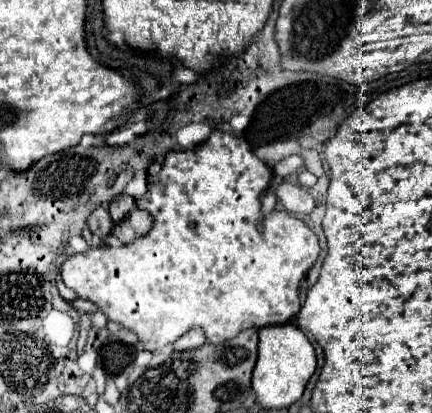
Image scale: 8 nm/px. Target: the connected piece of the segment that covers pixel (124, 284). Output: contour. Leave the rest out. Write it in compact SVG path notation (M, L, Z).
M215 129L209 135L209 139L205 143L201 143L197 149L191 149L191 151L169 151L165 161L163 161L163 169L161 169L159 177L161 177L161 183L159 185L151 185L149 183L147 195L141 201L137 201L139 209L145 209L145 211L149 211L153 215L153 219L155 219L153 229L147 235L143 235L141 239L133 241L131 245L123 245L123 247L103 245L99 249L91 247L85 253L71 255L63 263L63 267L61 267L63 283L69 289L73 289L81 299L93 301L99 307L99 311L103 311L109 317L109 321L117 321L123 327L135 331L137 337L143 343L153 343L155 349L161 349L163 345L175 343L191 327L201 327L205 331L205 335L207 335L207 341L213 343L213 345L219 345L221 341L233 339L237 333L241 333L245 329L251 329L251 327L261 329L261 327L267 327L267 325L289 323L299 313L299 281L305 277L307 269L313 267L313 263L317 261L321 249L319 249L317 235L301 219L293 217L287 211L273 211L273 213L269 213L263 219L263 225L265 225L263 231L257 229L257 223L263 217L261 215L261 195L265 193L265 189L271 185L271 179L273 179L271 167L267 167L261 159L257 159L257 155L253 153L253 149L247 145L247 141L243 137L235 137L231 133Z

